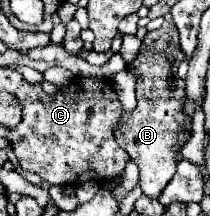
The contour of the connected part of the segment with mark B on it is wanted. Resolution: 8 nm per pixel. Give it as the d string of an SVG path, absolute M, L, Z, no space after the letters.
M163 23L157 31L149 31L141 43L141 51L135 61L127 67L137 77L137 105L129 119L121 119L115 127L115 141L129 153L139 167L139 187L149 199L157 199L171 177L179 161L179 131L191 129L191 119L183 115L185 81L175 79L179 63L185 53L179 47L179 33L175 23Z

